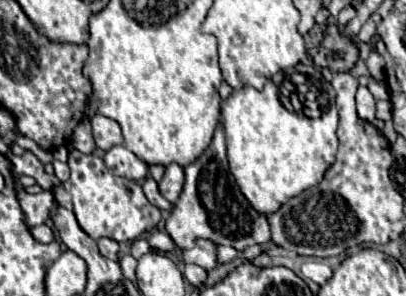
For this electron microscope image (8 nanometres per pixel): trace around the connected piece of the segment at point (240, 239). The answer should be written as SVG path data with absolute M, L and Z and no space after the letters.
M219 121L209 147L201 153L195 163L185 167L185 187L175 203L175 209L167 221L167 233L179 249L189 249L197 239L209 239L217 245L231 245L243 251L249 245L259 245L271 241L271 231L267 217L253 211L249 201L239 191L233 175L229 173L225 155L225 131Z

